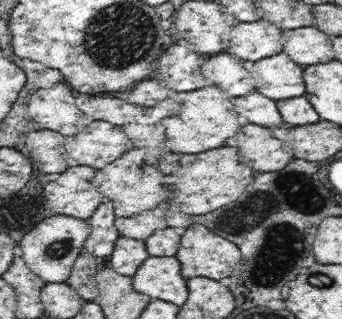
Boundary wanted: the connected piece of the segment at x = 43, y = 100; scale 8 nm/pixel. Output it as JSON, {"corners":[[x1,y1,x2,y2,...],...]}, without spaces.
{"corners":[[66,83,38,89,30,95,27,106,29,117,41,129,56,131,64,137,78,135,92,122,76,106,75,93]]}

